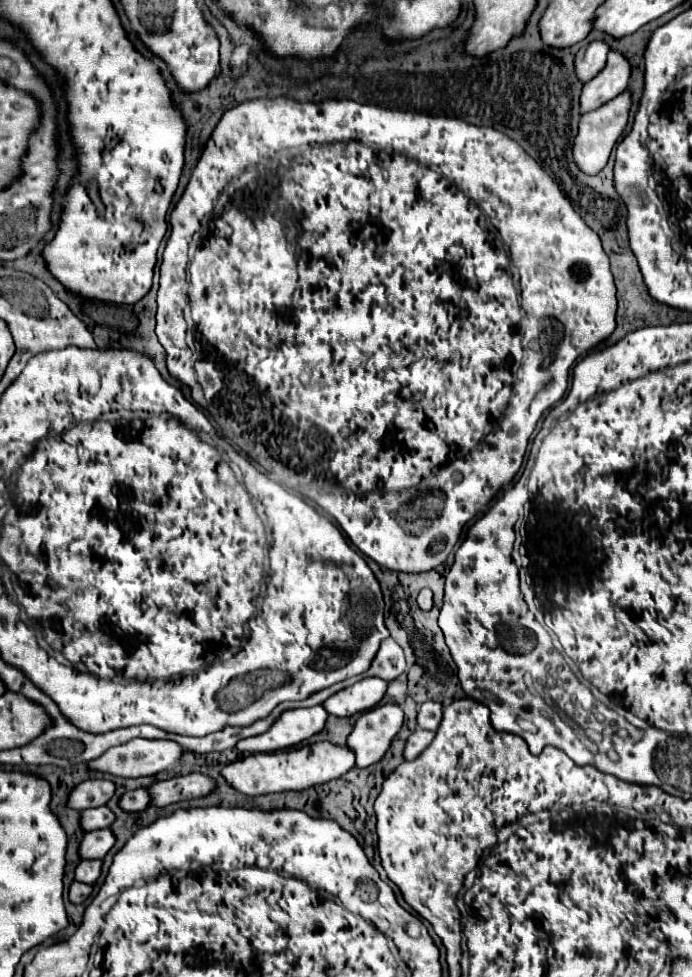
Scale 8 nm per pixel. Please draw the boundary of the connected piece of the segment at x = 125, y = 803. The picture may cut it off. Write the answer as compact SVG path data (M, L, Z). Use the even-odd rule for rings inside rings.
M146 789L126 791L126 793L120 797L120 801L118 801L120 809L122 809L122 811L128 811L128 813L142 811L142 809L146 809L146 807L148 807L148 803L150 803L150 797L148 797Z

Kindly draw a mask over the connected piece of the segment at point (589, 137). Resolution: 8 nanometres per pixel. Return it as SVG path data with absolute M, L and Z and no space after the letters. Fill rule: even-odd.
M624 91L622 95L618 95L618 99L612 99L610 103L606 103L606 107L592 111L590 115L584 115L580 119L578 135L576 135L574 147L572 147L572 157L582 173L596 175L606 167L612 147L616 145L616 141L620 139L620 135L628 123L628 109L630 109L630 93Z

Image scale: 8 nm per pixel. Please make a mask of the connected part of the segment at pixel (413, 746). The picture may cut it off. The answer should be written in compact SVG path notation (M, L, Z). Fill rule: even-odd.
M416 729L408 739L406 739L406 745L404 745L404 761L412 761L416 759L434 739L434 733L432 731L422 731L422 729Z

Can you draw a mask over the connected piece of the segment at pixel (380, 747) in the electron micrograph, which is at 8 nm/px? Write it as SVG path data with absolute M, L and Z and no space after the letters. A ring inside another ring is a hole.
M378 705L368 713L362 713L346 741L350 751L356 755L354 767L364 769L378 763L390 747L392 737L402 727L402 719L404 713L398 705Z

